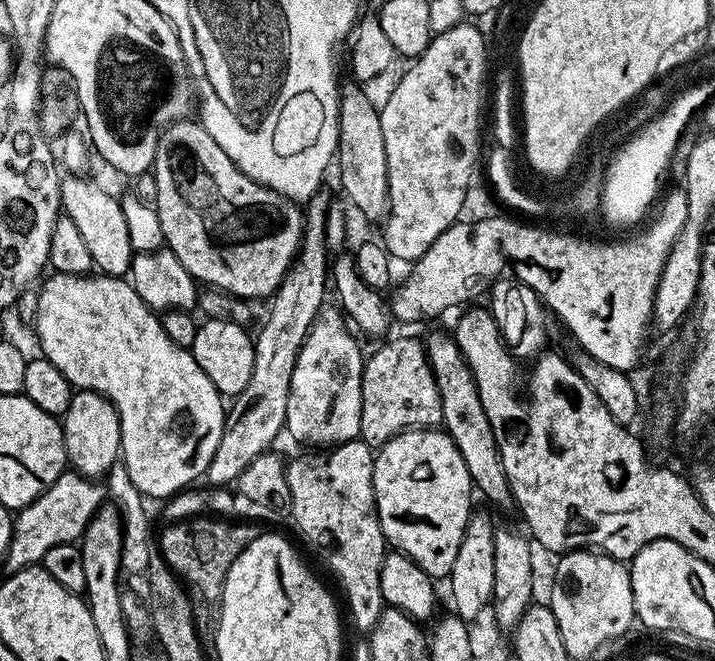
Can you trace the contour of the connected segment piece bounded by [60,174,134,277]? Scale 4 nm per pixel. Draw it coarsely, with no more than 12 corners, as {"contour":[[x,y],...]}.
{"contour":[[68,174],[60,207],[93,265],[123,277],[132,264],[120,200]]}

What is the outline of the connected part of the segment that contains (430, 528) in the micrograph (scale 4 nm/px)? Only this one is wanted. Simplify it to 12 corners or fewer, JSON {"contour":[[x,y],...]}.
{"contour":[[443,430],[379,445],[385,541],[447,578],[474,485]]}

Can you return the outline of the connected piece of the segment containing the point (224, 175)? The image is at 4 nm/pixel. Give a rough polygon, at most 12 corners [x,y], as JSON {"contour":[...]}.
{"contour":[[192,118],[151,171],[165,245],[193,280],[271,297],[304,212]]}

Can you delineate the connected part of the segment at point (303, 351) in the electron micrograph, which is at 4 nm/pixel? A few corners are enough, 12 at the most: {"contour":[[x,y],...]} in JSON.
{"contour":[[337,306],[300,348],[285,429],[310,448],[357,439],[365,355]]}

